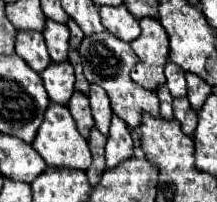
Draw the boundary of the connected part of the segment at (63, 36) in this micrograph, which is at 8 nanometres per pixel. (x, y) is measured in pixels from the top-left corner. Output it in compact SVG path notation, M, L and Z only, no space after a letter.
M46 20L46 28L44 28L42 34L44 34L44 40L46 40L52 62L66 62L68 50L70 50L70 46L68 46L68 40L70 40L68 26Z

